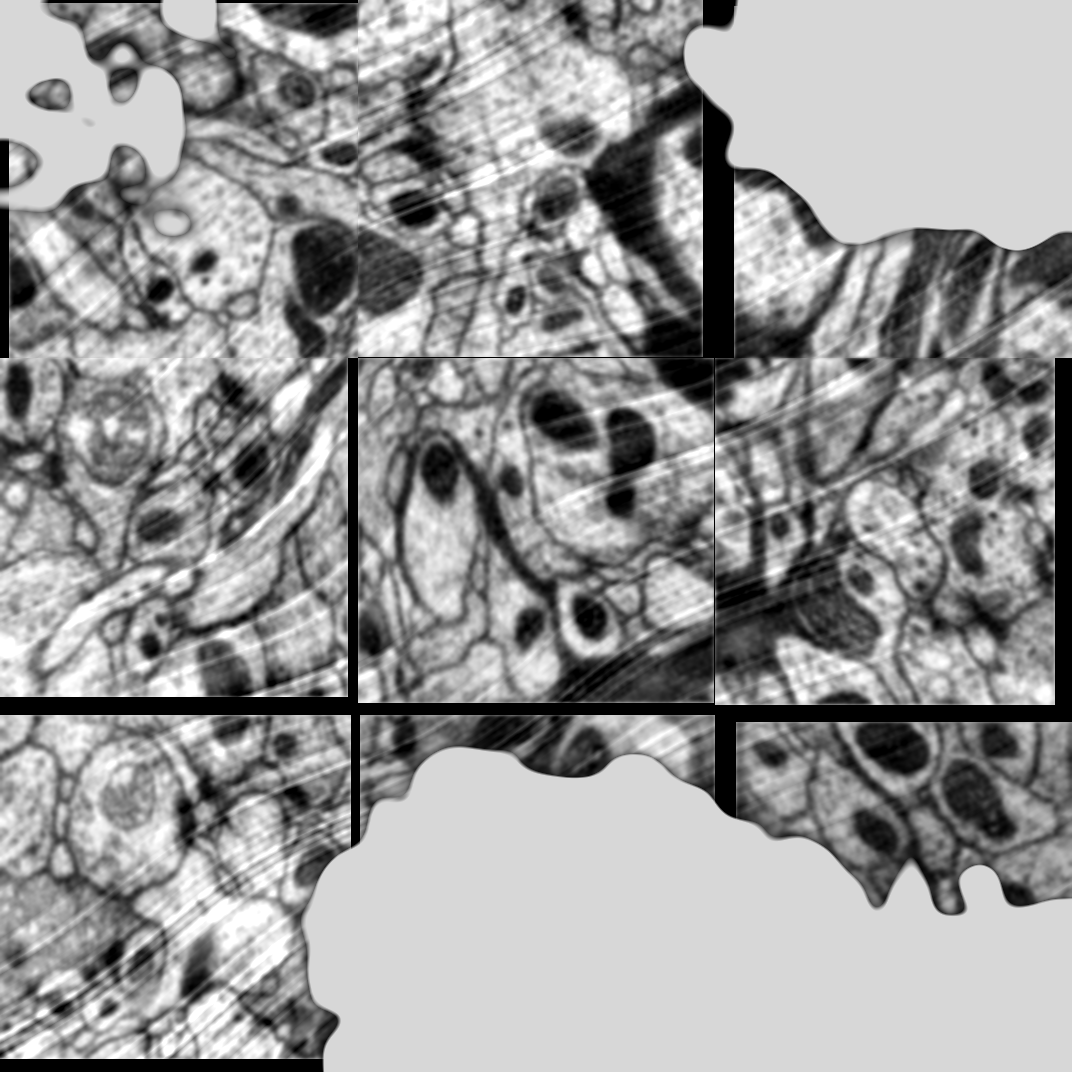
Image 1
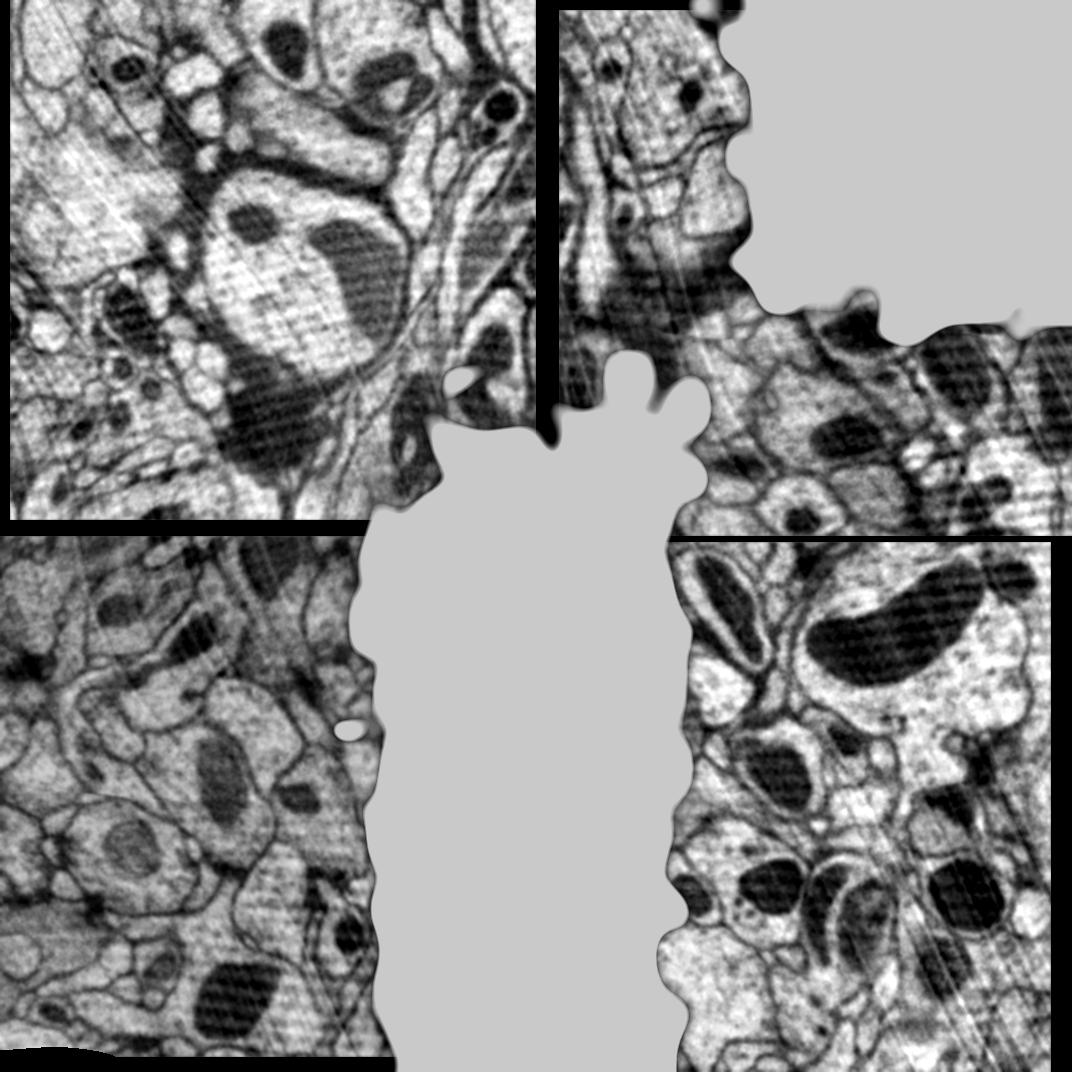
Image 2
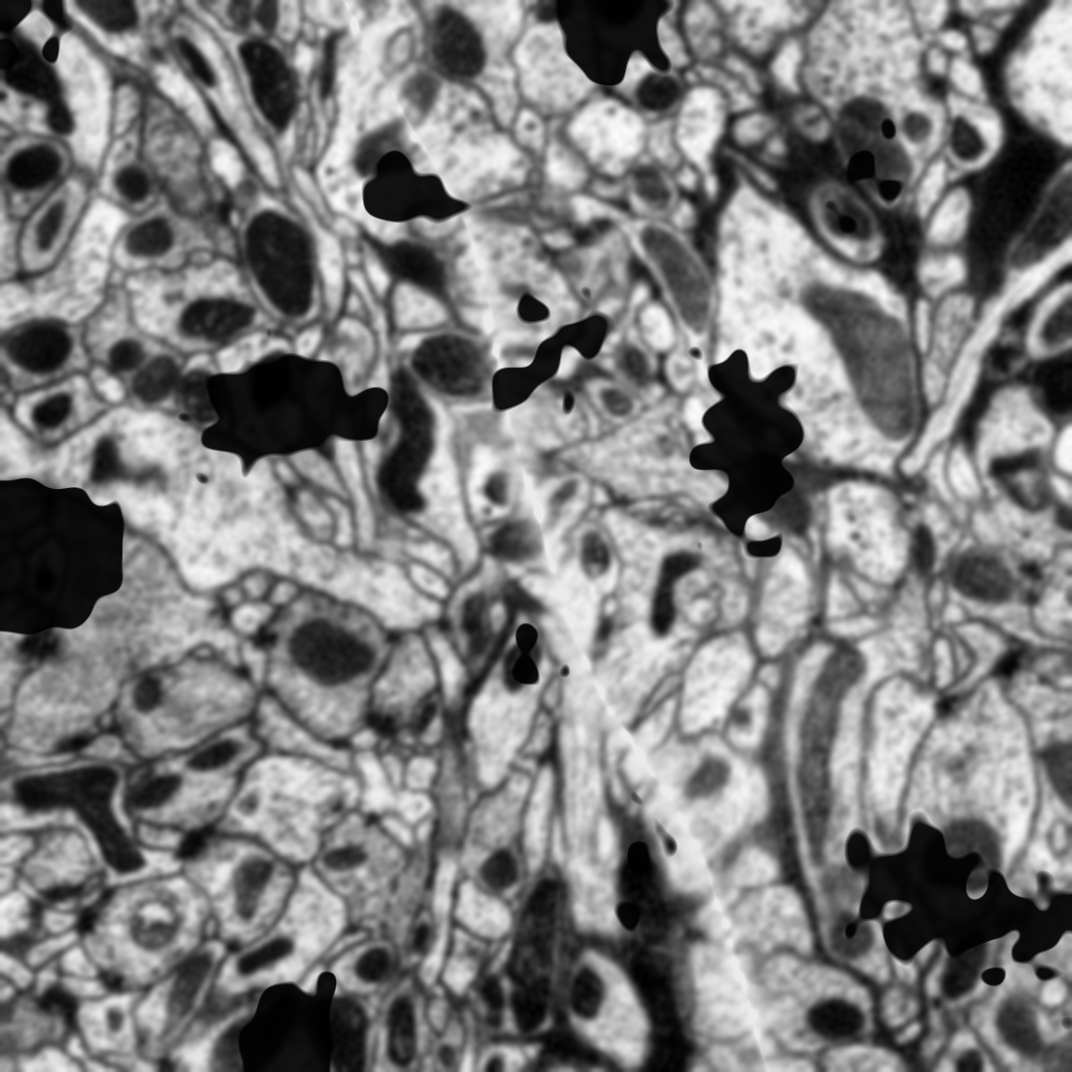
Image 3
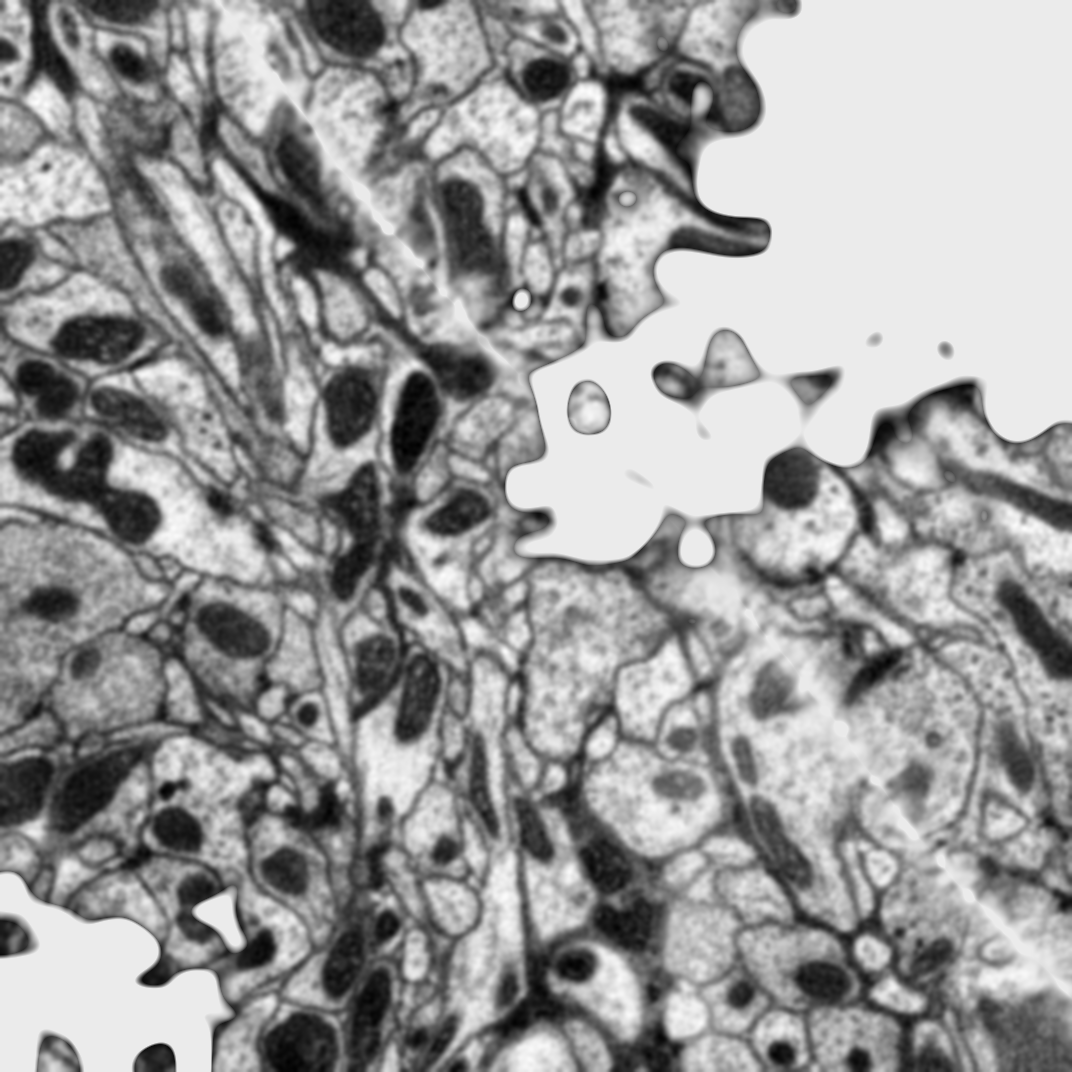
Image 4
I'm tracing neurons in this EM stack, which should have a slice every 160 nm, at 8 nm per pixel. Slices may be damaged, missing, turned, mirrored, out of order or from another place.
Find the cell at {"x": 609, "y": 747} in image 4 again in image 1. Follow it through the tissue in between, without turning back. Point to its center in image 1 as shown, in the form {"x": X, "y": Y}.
{"x": 628, "y": 597}

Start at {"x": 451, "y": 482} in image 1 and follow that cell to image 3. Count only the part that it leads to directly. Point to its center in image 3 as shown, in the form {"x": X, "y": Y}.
{"x": 503, "y": 713}

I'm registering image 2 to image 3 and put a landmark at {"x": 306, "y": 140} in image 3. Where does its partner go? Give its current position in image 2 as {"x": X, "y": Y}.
{"x": 780, "y": 644}

